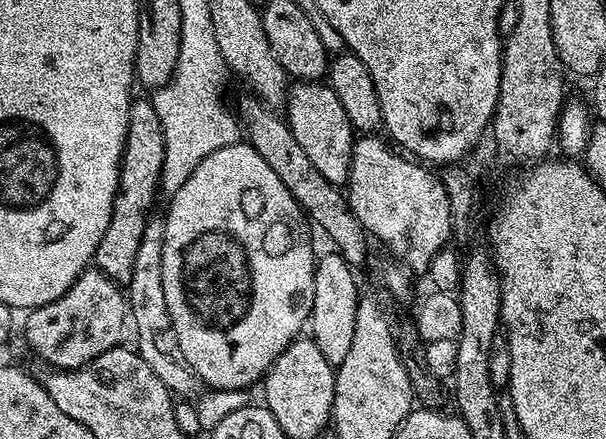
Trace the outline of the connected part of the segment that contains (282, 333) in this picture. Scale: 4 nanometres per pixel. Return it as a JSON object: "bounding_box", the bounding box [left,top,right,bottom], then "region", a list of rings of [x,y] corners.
{"bounding_box":[162,142,318,392],"region":[[[248,142],[222,146],[222,150],[206,154],[206,158],[196,164],[190,178],[182,182],[182,186],[167,203],[168,212],[163,213],[166,242],[162,242],[162,290],[166,294],[166,310],[170,310],[170,322],[178,338],[180,353],[184,355],[185,364],[210,387],[221,388],[224,392],[232,392],[235,388],[248,388],[256,379],[257,383],[267,373],[278,354],[282,354],[282,350],[286,350],[288,345],[303,333],[300,332],[303,328],[305,331],[309,323],[314,306],[314,274],[318,259],[317,253],[312,253],[313,229],[310,227],[310,221],[299,202],[291,196],[287,186],[271,170],[269,163]]]}

